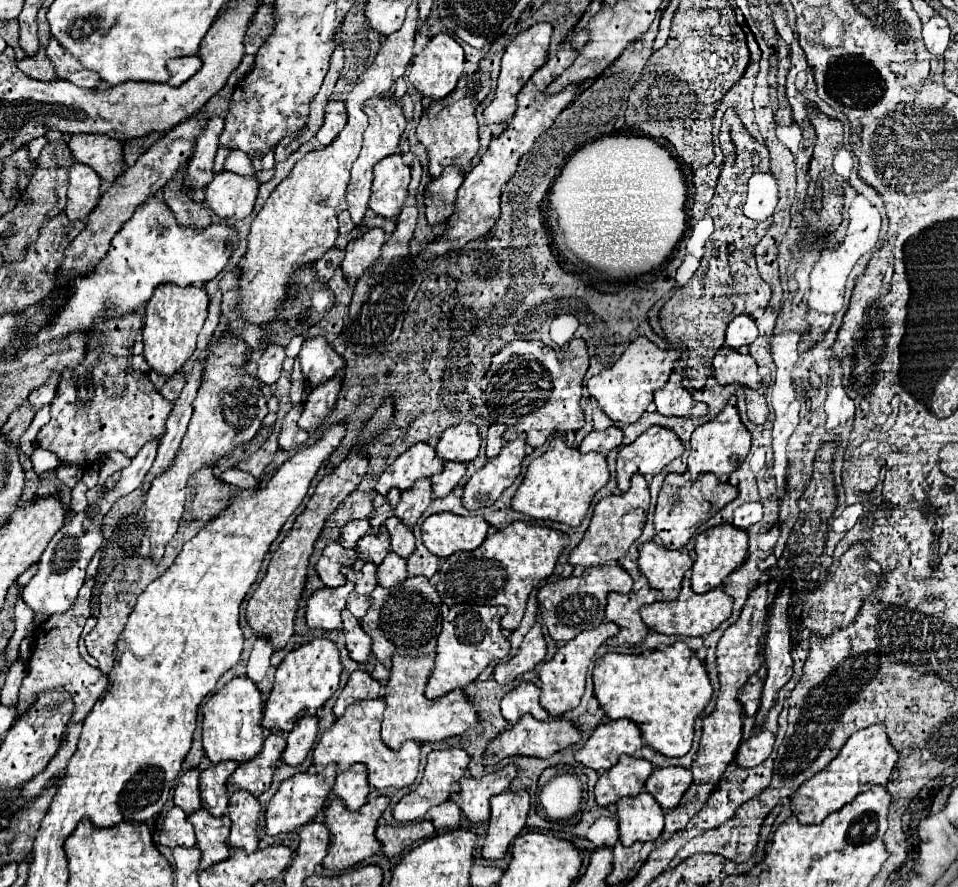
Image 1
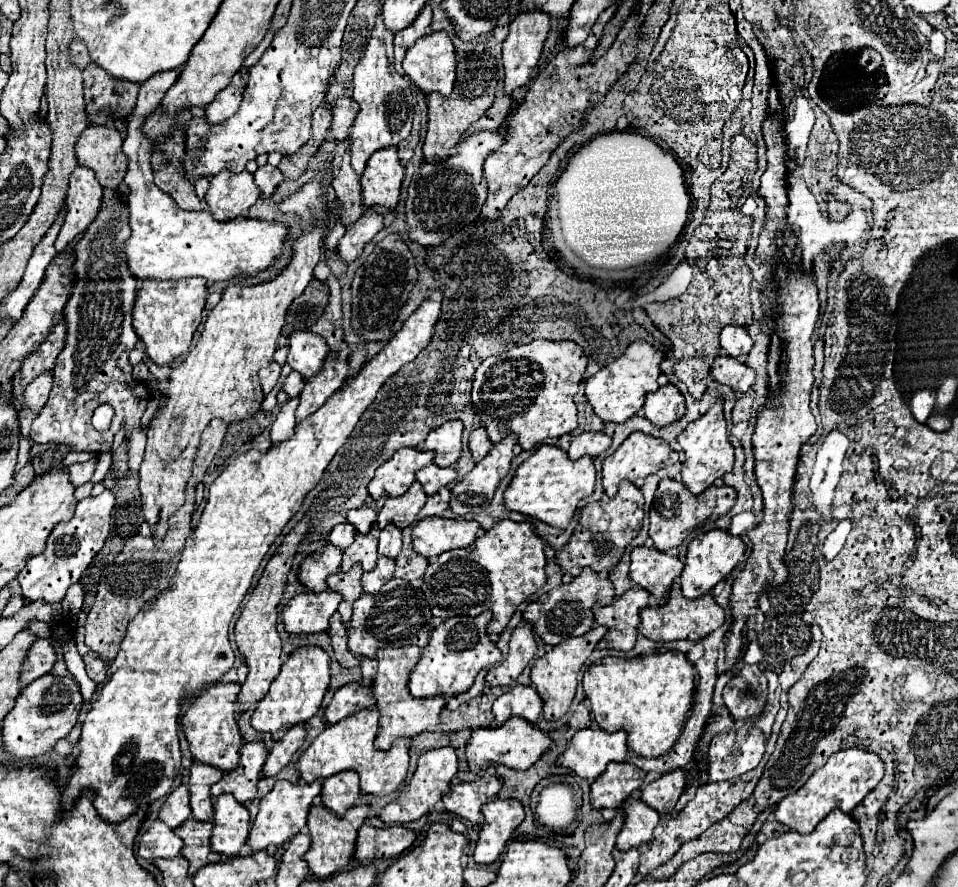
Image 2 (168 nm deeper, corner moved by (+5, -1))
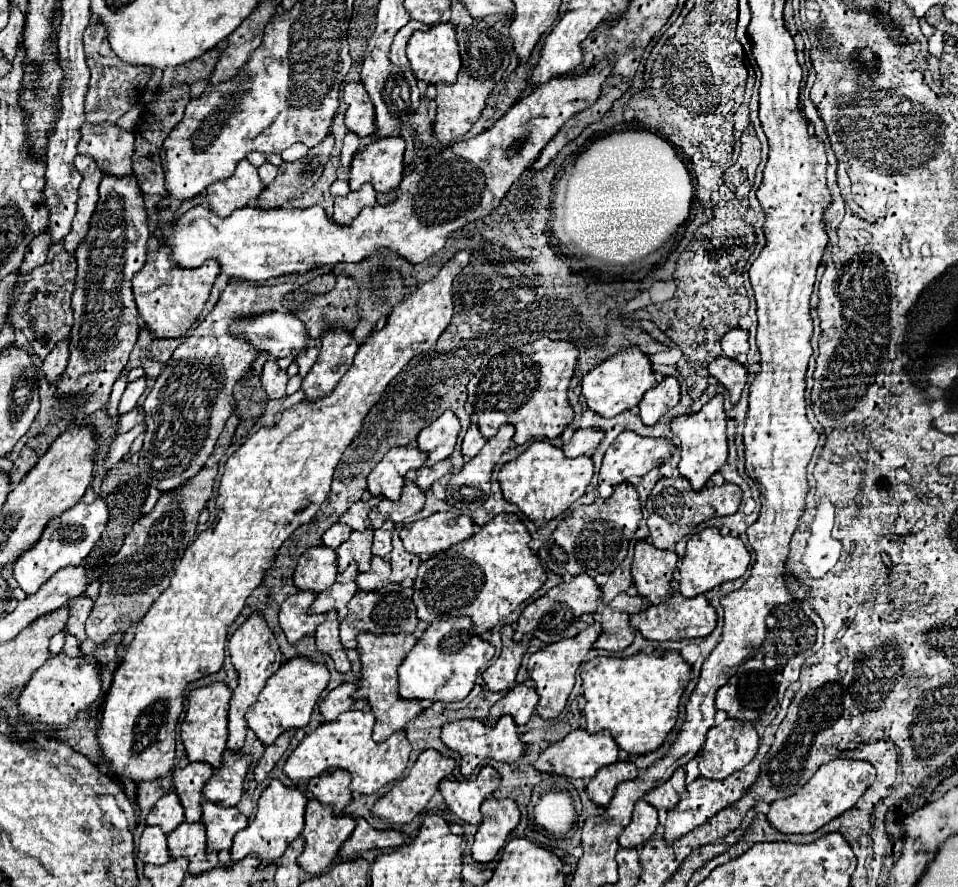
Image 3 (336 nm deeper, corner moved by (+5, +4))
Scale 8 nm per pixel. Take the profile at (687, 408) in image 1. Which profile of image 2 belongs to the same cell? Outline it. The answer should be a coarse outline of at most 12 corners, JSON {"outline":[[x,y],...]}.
{"outline":[[668,383],[646,395],[644,417],[656,427],[684,415],[678,387]]}

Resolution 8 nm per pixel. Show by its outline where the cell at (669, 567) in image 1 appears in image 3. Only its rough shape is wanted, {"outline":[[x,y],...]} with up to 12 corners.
{"outline":[[646,540],[634,548],[640,596],[660,604],[670,594],[678,556]]}

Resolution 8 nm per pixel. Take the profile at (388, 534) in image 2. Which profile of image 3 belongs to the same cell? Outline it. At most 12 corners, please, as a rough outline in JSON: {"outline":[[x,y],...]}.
{"outline":[[392,522],[374,532],[374,556],[392,552]]}

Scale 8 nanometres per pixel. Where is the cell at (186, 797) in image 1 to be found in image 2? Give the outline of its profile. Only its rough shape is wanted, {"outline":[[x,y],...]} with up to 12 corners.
{"outline":[[176,787],[164,801],[158,819],[176,829],[190,819],[190,793]]}

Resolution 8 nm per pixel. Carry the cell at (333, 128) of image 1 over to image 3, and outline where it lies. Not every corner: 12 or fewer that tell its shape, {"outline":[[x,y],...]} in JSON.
{"outline":[[360,82],[346,84],[346,128],[370,136],[372,102]]}

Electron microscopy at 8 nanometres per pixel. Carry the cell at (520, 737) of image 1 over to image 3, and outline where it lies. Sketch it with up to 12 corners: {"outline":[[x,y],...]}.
{"outline":[[512,716],[494,726],[456,720],[442,728],[470,776],[486,758],[514,764],[526,754]]}

